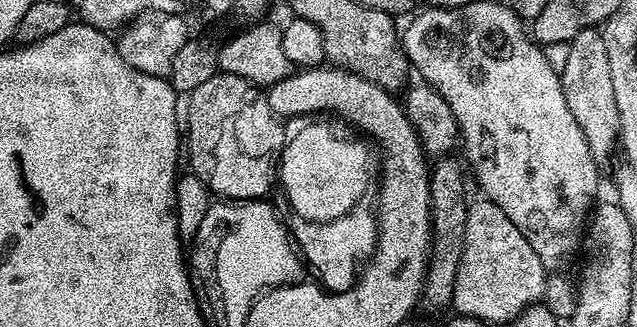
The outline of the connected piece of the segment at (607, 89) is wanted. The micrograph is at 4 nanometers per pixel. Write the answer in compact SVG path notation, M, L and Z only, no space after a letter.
M584 30L567 43L569 52L566 56L565 67L560 70L562 93L566 97L566 105L578 121L578 129L586 137L586 145L590 145L592 158L603 161L612 150L617 150L620 138L620 118L618 117L618 101L614 101L614 81L610 77L610 61L606 57L606 41L599 30Z

